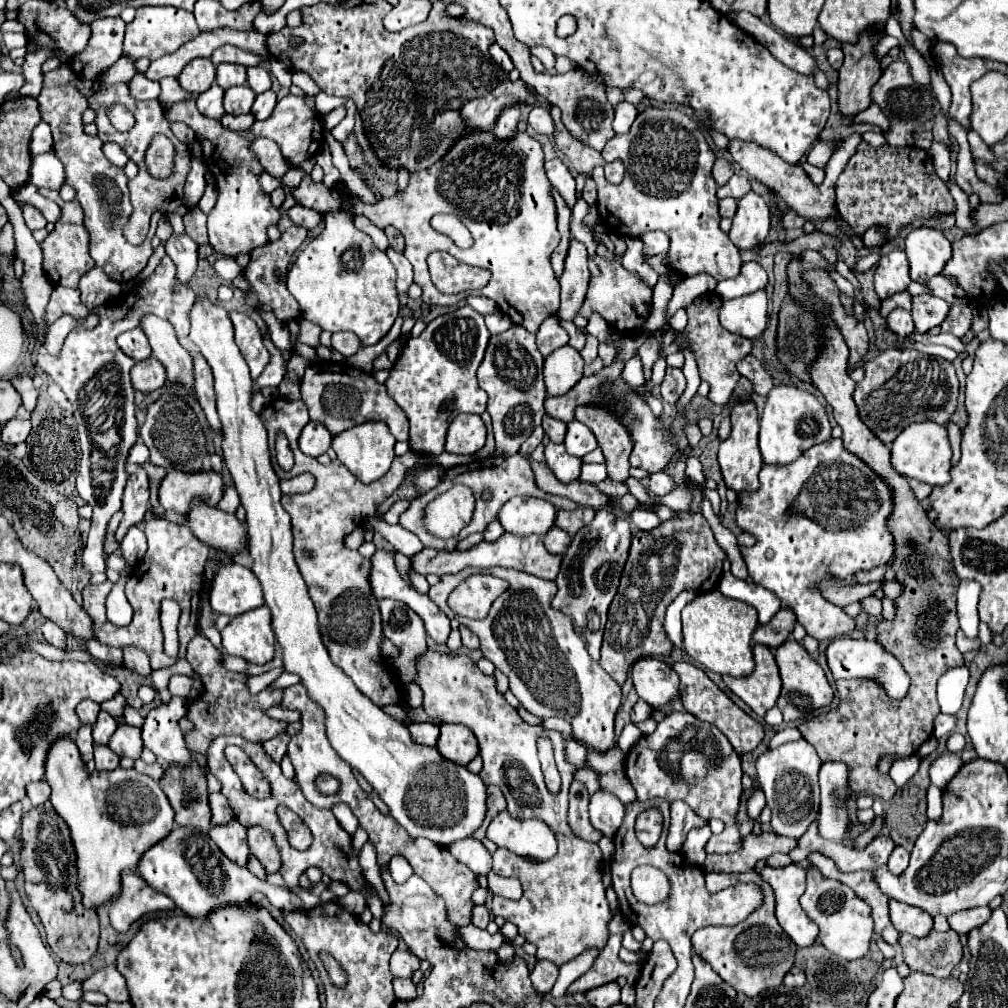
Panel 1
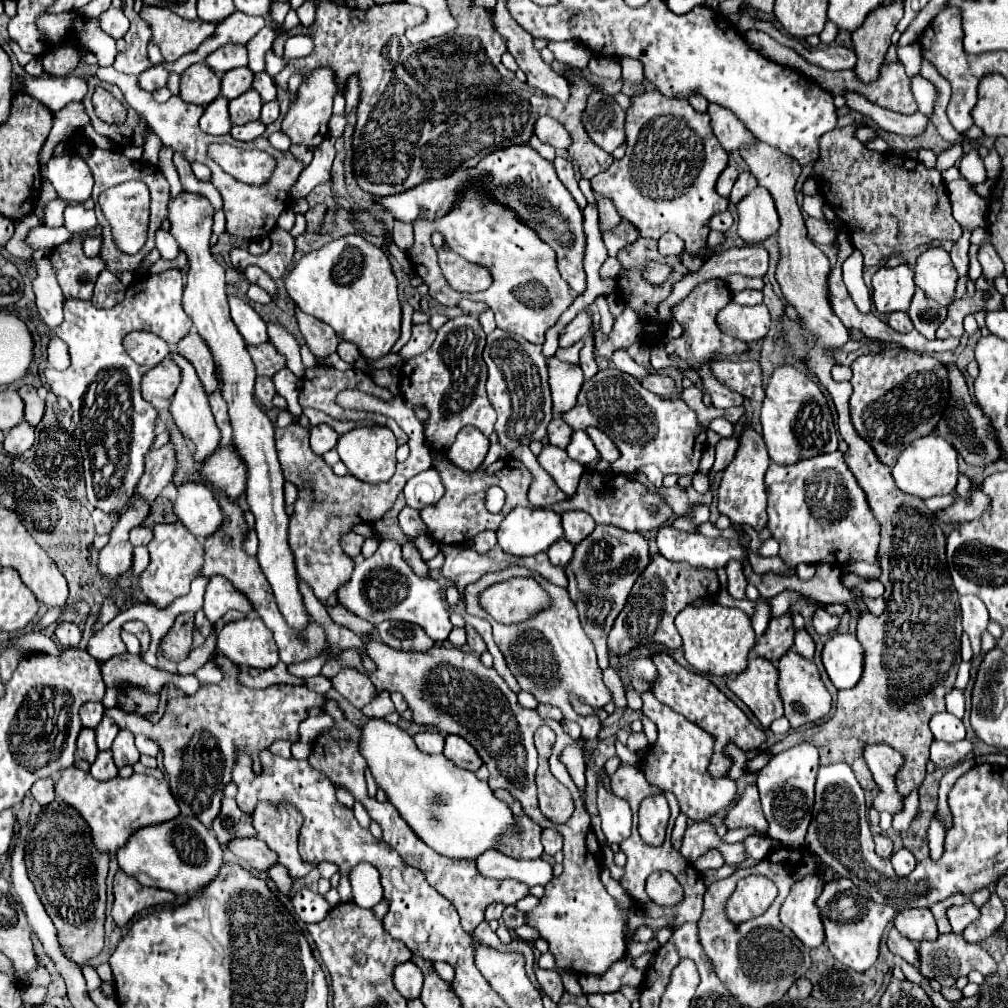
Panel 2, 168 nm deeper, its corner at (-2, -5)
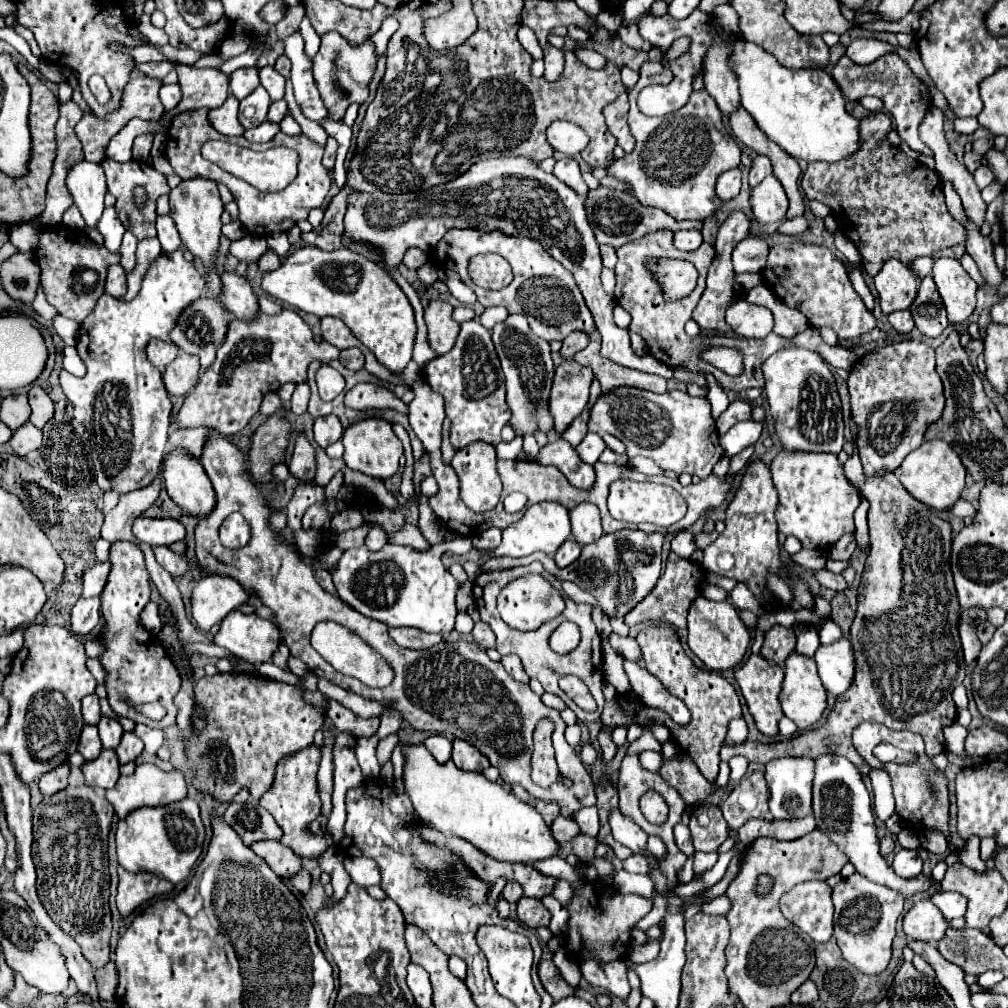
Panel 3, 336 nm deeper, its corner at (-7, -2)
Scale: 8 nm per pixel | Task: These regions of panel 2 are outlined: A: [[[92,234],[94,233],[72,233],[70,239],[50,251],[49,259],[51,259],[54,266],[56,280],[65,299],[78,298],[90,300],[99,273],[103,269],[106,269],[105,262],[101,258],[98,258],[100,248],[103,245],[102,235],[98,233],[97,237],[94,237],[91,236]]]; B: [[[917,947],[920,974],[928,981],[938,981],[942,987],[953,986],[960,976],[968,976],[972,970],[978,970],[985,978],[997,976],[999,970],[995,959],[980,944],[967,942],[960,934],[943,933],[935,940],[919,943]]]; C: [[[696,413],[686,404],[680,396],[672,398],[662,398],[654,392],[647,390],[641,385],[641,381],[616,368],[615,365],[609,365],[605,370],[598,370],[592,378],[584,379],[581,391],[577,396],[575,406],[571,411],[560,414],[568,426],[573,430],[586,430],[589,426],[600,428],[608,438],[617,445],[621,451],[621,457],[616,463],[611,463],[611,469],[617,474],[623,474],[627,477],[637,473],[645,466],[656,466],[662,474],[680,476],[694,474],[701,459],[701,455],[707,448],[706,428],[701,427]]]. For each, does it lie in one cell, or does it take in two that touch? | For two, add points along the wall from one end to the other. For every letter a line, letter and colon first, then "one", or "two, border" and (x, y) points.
A: two, border (83, 234), (81, 237), (84, 253), (90, 257), (97, 257)
B: one
C: one

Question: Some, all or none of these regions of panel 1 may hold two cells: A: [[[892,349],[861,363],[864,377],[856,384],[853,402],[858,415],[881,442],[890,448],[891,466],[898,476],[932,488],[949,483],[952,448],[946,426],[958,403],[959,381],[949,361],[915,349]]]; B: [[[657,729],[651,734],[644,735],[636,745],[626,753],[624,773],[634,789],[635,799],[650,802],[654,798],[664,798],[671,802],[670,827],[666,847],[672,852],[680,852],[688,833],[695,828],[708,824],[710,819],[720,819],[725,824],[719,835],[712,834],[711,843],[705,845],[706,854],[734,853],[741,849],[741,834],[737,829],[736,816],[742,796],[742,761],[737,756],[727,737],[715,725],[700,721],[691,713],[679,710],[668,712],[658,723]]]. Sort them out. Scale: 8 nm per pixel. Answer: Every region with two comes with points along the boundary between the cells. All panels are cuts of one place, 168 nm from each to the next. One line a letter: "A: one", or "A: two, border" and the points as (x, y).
A: two, border (945, 426), (932, 420), (910, 423), (892, 441), (890, 447)
B: two, border (671, 802), (676, 799), (683, 800), (694, 812), (707, 820)

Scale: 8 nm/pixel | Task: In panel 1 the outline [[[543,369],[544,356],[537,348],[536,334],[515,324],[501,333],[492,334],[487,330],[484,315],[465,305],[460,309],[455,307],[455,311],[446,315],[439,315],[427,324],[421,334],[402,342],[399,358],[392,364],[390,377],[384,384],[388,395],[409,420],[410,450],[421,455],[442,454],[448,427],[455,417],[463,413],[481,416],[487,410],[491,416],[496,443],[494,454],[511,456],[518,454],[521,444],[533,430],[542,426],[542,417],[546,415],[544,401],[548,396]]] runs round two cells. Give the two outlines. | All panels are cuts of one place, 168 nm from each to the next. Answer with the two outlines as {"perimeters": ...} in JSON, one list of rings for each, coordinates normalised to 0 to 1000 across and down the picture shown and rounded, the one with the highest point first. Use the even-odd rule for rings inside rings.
{"perimeters":[[[[461,303],[461,305],[457,305],[456,307],[451,305],[451,309],[443,311],[442,313],[436,313],[433,314],[433,316],[430,316],[424,321],[424,324],[422,324],[418,331],[410,335],[403,336],[402,339],[399,339],[396,355],[391,358],[391,361],[389,361],[389,365],[387,366],[387,374],[385,374],[381,381],[384,384],[385,392],[387,392],[390,397],[392,397],[392,400],[394,400],[396,404],[398,404],[398,407],[403,410],[403,414],[406,417],[407,429],[405,440],[407,441],[407,446],[415,448],[418,451],[438,450],[440,446],[440,439],[442,438],[442,430],[444,430],[444,424],[448,421],[448,417],[451,416],[451,414],[454,414],[459,410],[467,410],[477,413],[478,410],[483,407],[484,393],[481,391],[481,388],[475,384],[472,371],[473,365],[475,365],[478,360],[478,355],[481,351],[481,346],[484,342],[486,332],[488,332],[488,330],[483,327],[480,313],[473,311],[473,309],[467,306],[467,304]]],[[[509,321],[505,326],[485,333],[472,373],[475,384],[484,393],[483,408],[488,417],[491,451],[514,450],[517,440],[525,435],[529,427],[538,423],[538,414],[542,412],[540,398],[544,393],[539,366],[540,353],[533,345],[532,331]]]]}

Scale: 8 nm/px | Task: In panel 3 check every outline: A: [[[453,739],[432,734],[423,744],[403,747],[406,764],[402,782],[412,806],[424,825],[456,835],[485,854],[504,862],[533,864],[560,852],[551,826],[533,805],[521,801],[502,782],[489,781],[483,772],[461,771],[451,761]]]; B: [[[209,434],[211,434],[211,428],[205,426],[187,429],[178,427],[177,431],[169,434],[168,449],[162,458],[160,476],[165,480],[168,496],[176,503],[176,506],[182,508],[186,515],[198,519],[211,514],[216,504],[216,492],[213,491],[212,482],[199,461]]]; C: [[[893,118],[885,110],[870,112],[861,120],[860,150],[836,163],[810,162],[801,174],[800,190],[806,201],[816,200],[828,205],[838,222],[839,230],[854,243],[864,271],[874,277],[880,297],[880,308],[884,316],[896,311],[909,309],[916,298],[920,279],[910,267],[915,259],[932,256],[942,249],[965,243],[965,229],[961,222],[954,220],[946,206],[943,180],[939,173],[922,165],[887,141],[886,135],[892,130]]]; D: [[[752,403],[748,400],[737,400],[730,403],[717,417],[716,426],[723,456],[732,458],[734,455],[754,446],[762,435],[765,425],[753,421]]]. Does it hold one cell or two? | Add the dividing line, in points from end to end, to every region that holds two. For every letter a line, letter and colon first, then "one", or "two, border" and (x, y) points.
A: two, border (423, 743), (437, 762), (450, 761)
B: two, border (168, 448), (181, 447), (198, 458)
C: two, border (909, 267), (897, 258), (890, 258), (881, 266), (874, 277)
D: two, border (750, 420), (746, 419), (736, 422), (719, 436)

